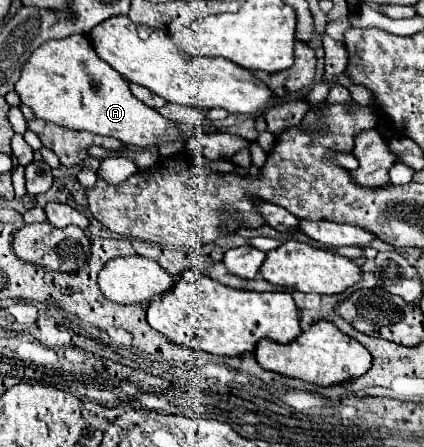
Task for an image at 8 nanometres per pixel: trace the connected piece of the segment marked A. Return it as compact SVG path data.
M84 34L44 42L24 64L16 92L36 118L70 130L88 130L140 148L156 148L166 140L186 140L174 122L132 96L128 82L94 54Z

